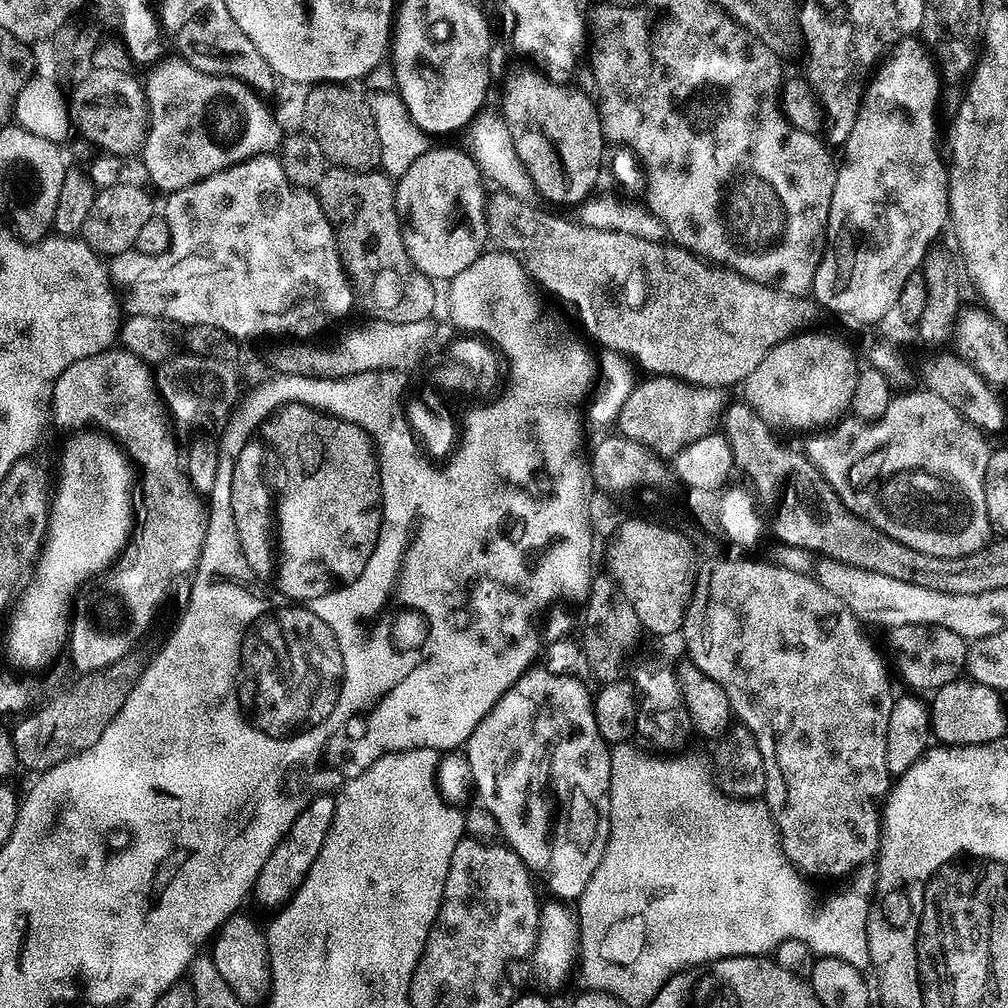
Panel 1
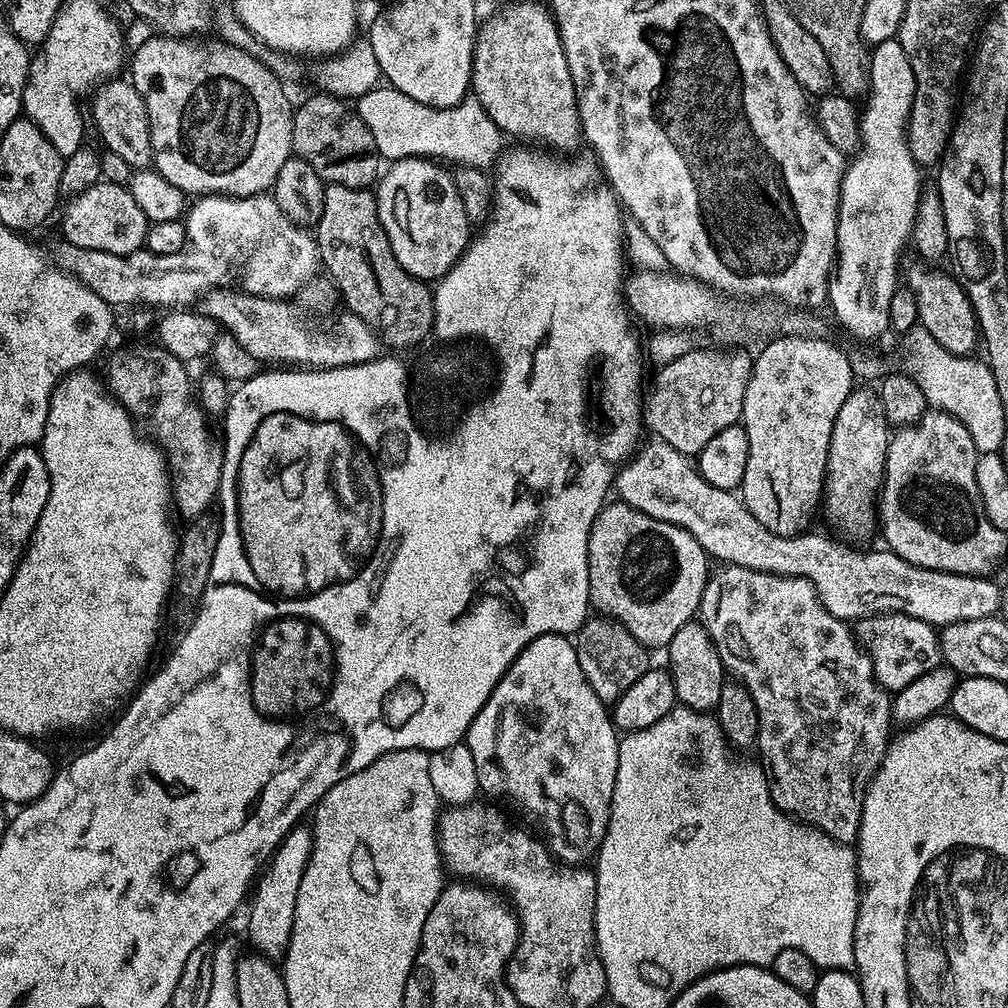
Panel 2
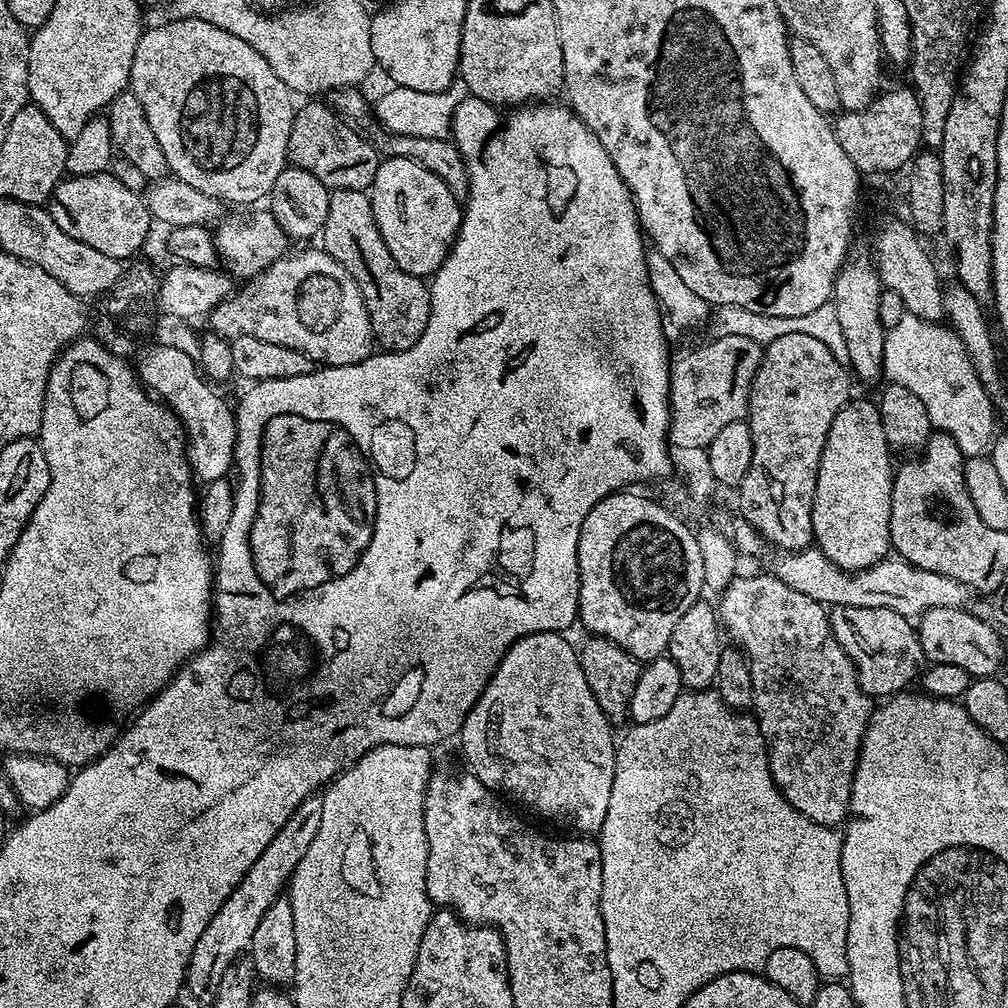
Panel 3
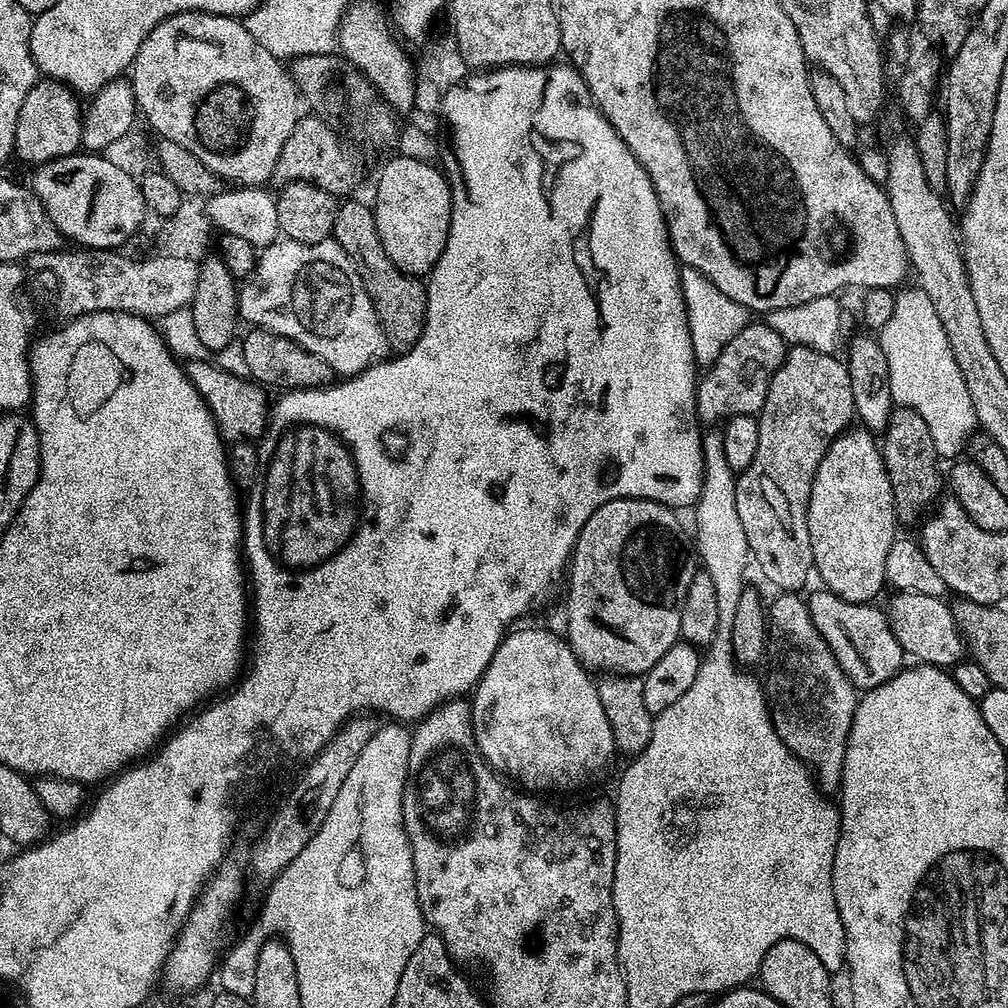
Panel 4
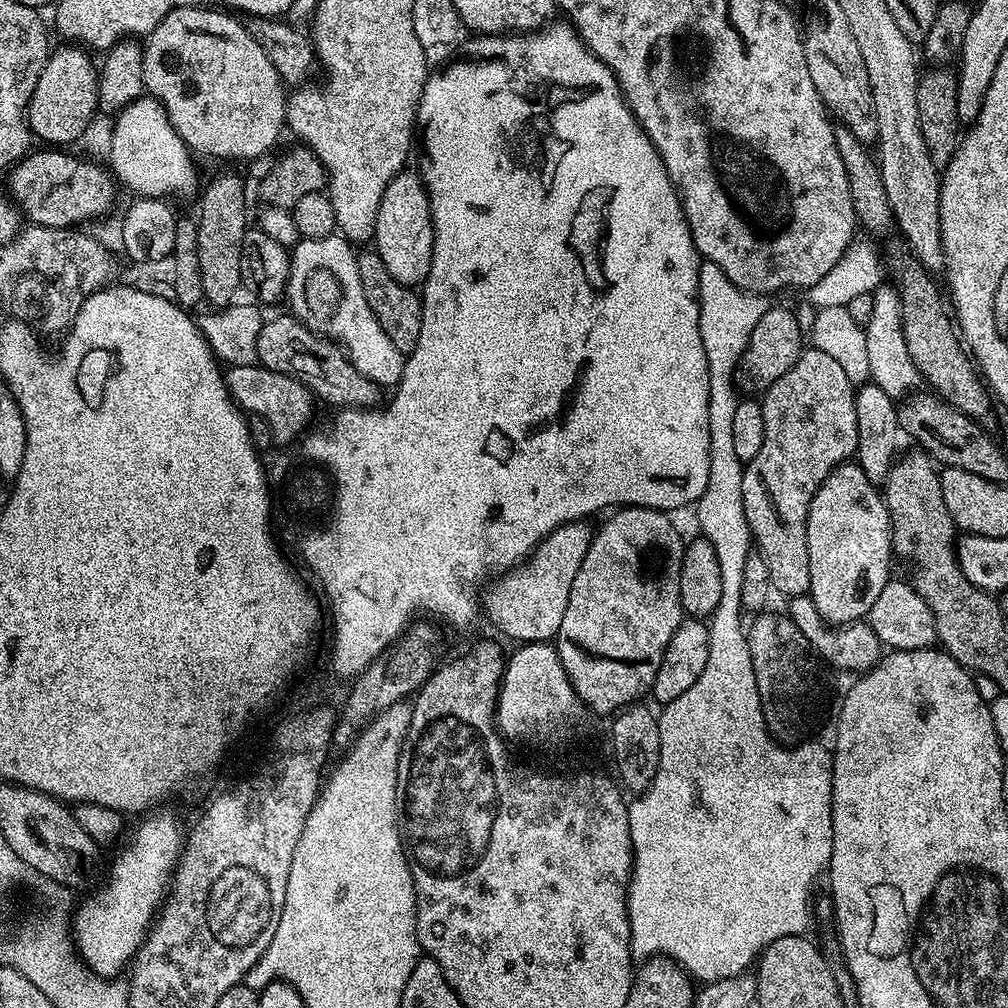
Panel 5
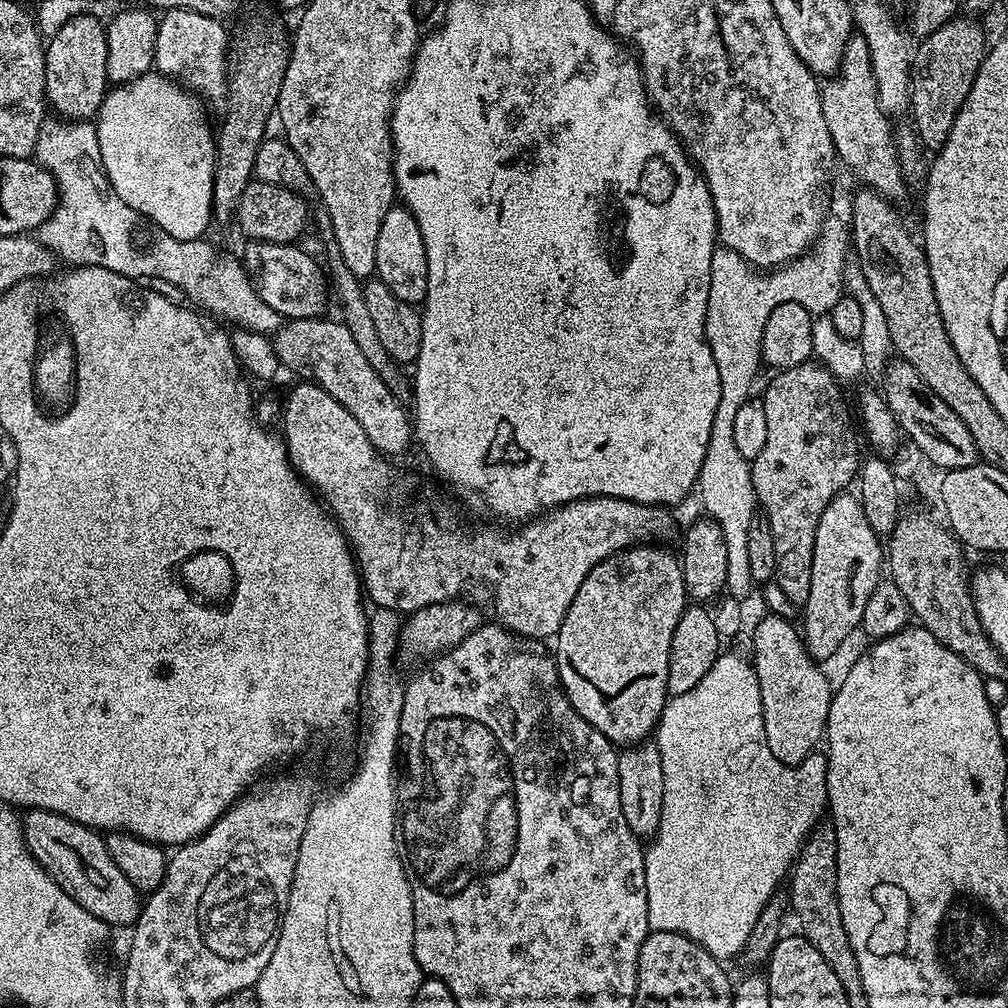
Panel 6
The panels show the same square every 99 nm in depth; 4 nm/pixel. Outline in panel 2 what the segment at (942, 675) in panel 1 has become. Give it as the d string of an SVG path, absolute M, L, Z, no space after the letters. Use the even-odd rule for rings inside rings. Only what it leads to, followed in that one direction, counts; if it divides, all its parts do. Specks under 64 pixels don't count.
M884 612L880 616L867 616L855 621L854 635L860 647L868 653L872 675L885 690L895 694L927 671L941 667L940 638L933 625L901 612Z

